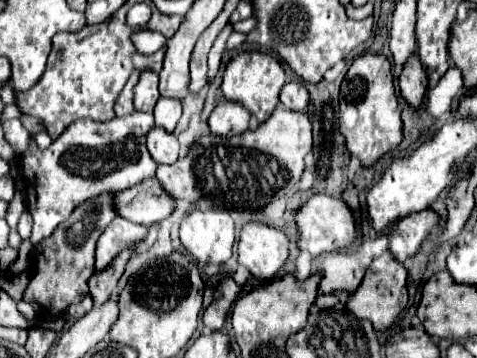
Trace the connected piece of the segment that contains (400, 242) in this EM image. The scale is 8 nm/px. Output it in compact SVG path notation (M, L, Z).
M424 209L418 213L410 213L400 219L398 227L390 233L390 251L396 261L404 263L414 257L420 245L428 239L434 227L438 227L440 215L432 209Z

